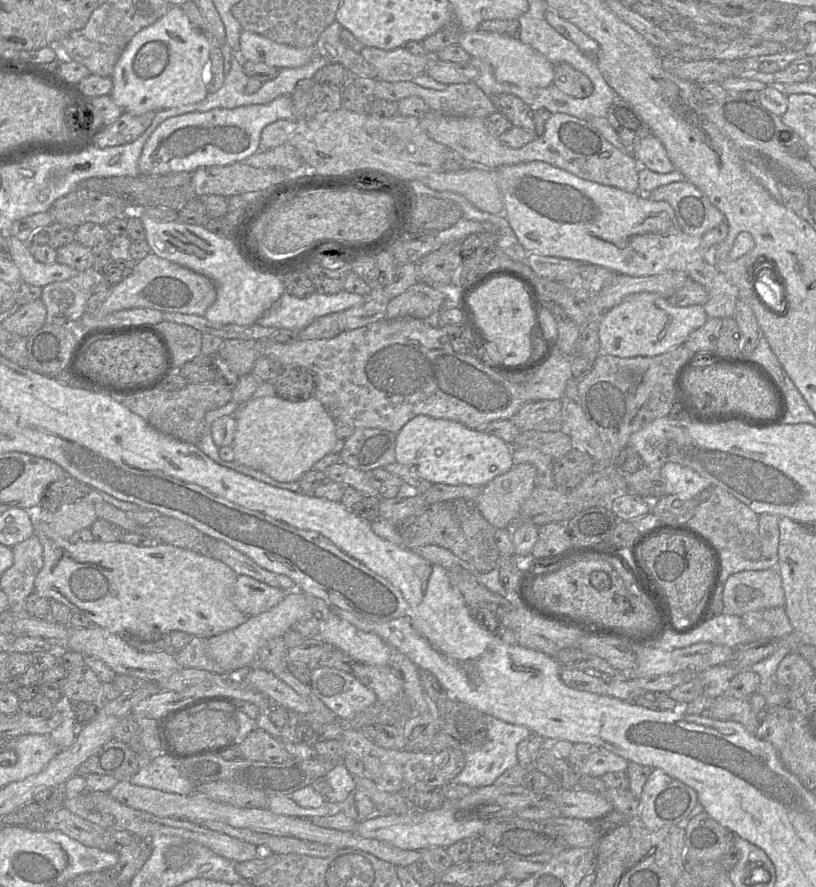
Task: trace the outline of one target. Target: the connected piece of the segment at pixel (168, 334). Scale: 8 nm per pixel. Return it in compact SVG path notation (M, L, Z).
M163 321L156 324L167 340L177 372L186 362L201 354L202 333L185 324Z

